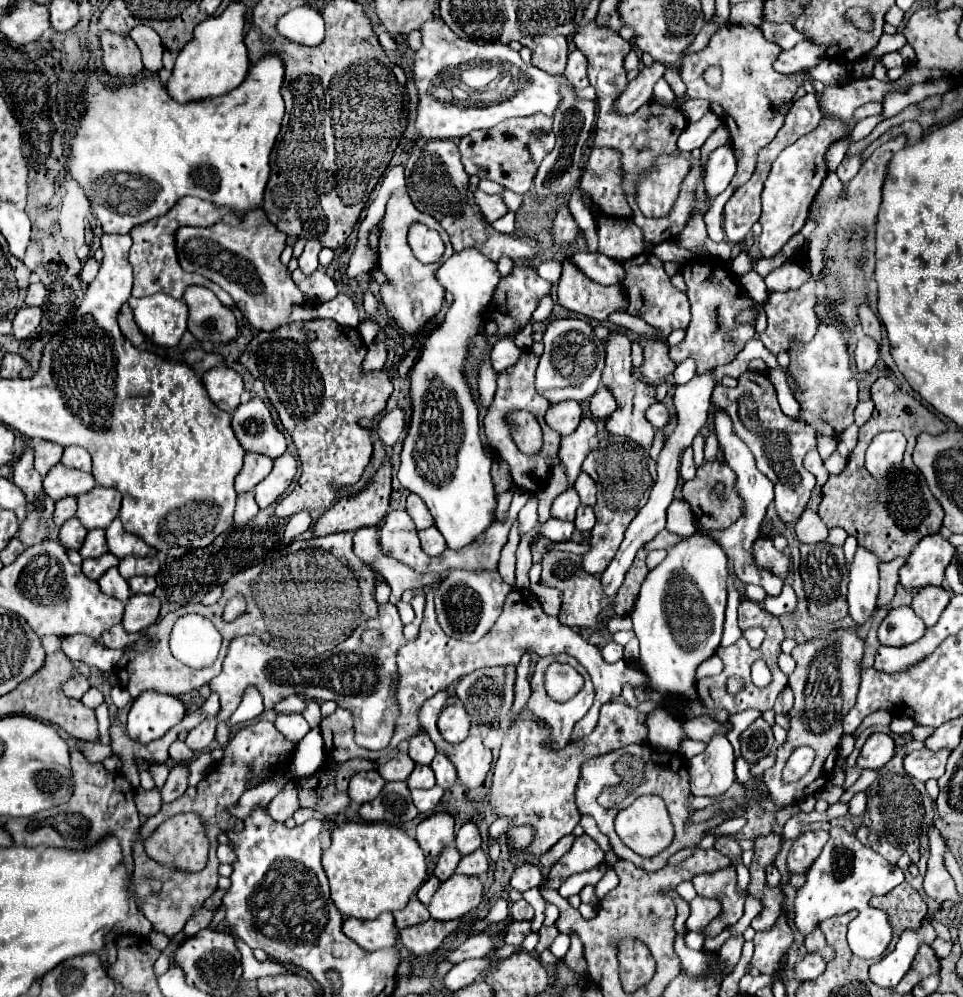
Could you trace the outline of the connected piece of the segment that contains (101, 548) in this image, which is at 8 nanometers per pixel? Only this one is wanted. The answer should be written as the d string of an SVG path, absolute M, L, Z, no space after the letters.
M91 530L87 532L87 538L79 550L83 558L99 558L107 552L109 548L105 546L105 530Z

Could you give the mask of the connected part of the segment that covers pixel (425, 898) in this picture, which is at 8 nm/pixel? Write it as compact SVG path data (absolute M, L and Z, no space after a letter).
M431 876L431 878L429 878L429 880L427 880L427 882L425 882L425 884L419 888L419 892L417 892L417 898L419 898L419 900L425 904L425 906L427 906L427 904L431 902L433 894L437 892L439 884L441 884L441 882L439 882L435 876Z

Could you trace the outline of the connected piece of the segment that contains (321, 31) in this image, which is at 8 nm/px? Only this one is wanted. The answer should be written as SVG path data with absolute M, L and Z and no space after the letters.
M313 2L309 8L295 8L281 16L277 20L277 34L303 46L319 46L325 38L325 20L319 2Z

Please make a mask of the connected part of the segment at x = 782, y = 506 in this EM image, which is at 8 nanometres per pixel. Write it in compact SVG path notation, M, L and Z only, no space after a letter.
M743 372L735 388L725 388L719 384L713 390L713 406L723 408L731 416L733 428L751 448L757 468L775 484L775 508L779 518L785 522L795 522L803 514L803 508L811 498L811 488L815 486L815 476L803 468L805 454L817 444L815 430L809 424L781 412L775 388L763 372Z

